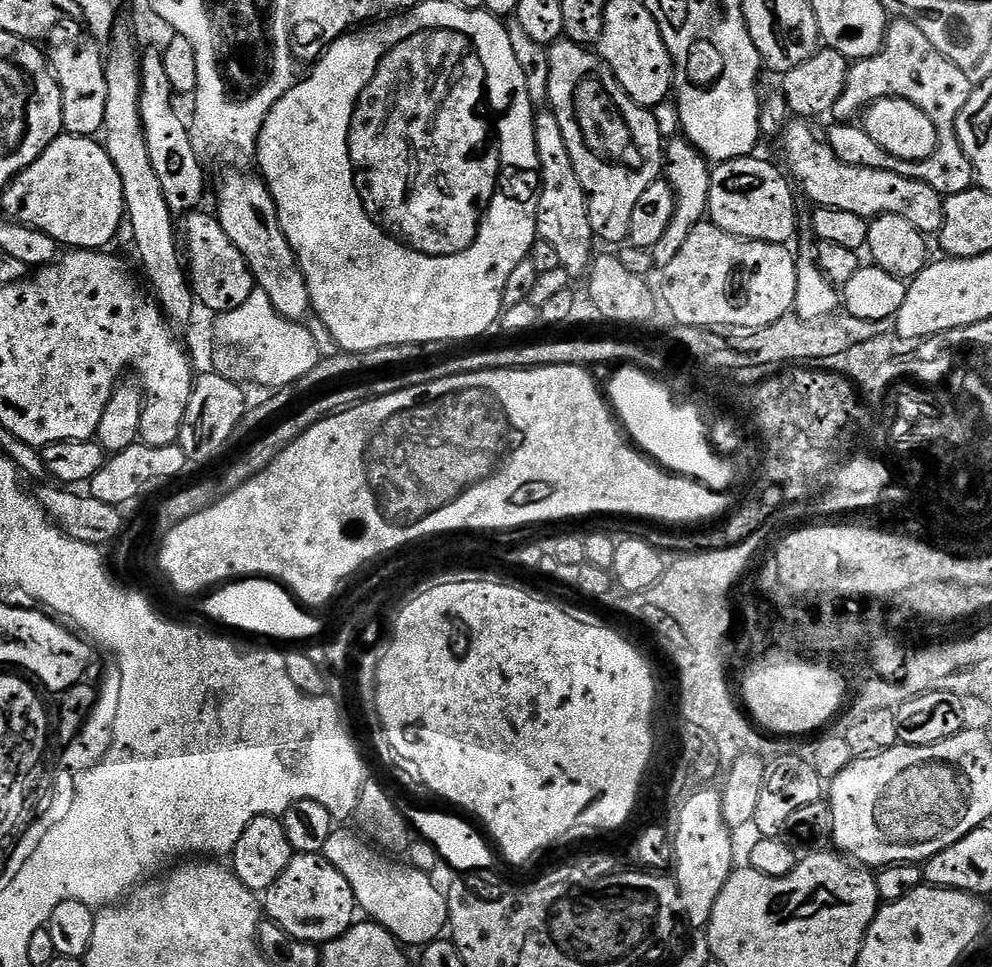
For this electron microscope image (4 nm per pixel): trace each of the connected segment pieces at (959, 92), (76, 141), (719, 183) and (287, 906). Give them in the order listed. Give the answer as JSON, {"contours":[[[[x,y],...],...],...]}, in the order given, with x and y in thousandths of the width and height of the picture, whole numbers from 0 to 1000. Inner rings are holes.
{"contours":[[[[904,20],[896,28],[891,48],[885,57],[877,62],[864,62],[856,69],[853,93],[840,110],[838,119],[844,120],[847,124],[855,124],[858,120],[866,121],[876,110],[892,103],[894,99],[915,103],[930,114],[938,122],[938,126],[942,126],[946,139],[945,157],[932,165],[901,163],[901,159],[889,155],[889,151],[878,145],[867,130],[836,131],[835,146],[841,159],[845,159],[845,163],[849,163],[853,172],[897,176],[909,184],[921,184],[925,188],[939,190],[940,194],[946,196],[946,201],[953,205],[970,201],[984,190],[984,181],[979,172],[964,174],[963,161],[966,161],[964,127],[974,105],[978,105],[981,90],[978,81],[974,81],[974,77],[965,66],[958,64],[958,60],[954,60],[946,52],[942,52],[938,39],[933,39],[933,35],[925,31],[925,27],[921,27],[916,21]],[[954,154],[958,156],[951,159]]],[[[61,139],[31,172],[20,178],[2,201],[4,207],[3,222],[9,229],[36,236],[56,248],[58,253],[73,259],[105,259],[117,244],[121,232],[126,231],[125,202],[123,184],[115,176],[115,168],[100,144],[88,141],[70,141]]],[[[746,161],[719,173],[714,223],[717,231],[742,245],[791,253],[801,242],[804,230],[799,191],[788,176],[764,162]]],[[[303,881],[295,884],[284,908],[265,923],[264,943],[289,968],[326,978],[333,972],[340,972],[355,959],[361,947],[361,936],[357,920],[353,920],[353,912],[341,904],[326,883]]]]}

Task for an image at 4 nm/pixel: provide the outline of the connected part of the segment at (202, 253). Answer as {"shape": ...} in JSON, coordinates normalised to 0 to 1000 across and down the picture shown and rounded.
{"shape":[[[199,217],[189,220],[186,232],[183,232],[183,252],[190,255],[188,261],[188,280],[194,296],[194,305],[214,322],[221,325],[240,320],[244,312],[251,308],[258,297],[252,275],[248,267],[232,250],[228,238],[224,238],[221,228],[213,218]]]}

